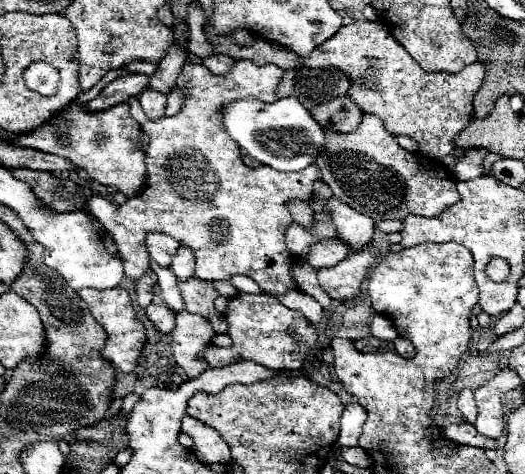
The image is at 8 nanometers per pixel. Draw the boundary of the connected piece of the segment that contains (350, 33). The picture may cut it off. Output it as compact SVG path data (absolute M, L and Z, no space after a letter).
M379 21L343 25L303 61L309 67L337 67L347 73L351 79L347 97L355 101L363 113L381 117L391 135L405 135L417 141L419 151L429 159L443 159L455 149L453 137L473 119L473 95L485 77L481 63L471 63L459 73L423 71Z

